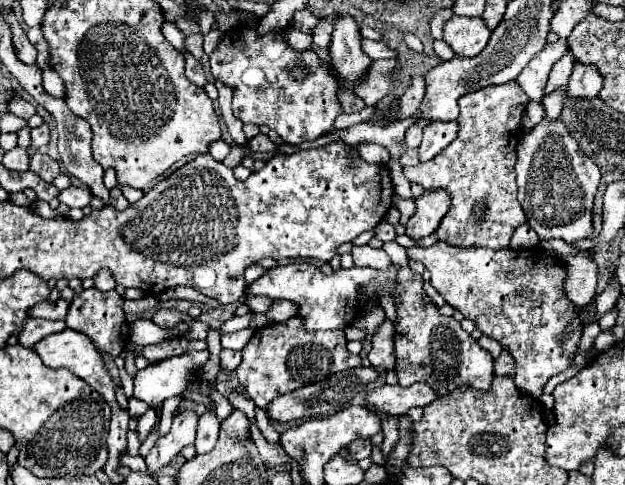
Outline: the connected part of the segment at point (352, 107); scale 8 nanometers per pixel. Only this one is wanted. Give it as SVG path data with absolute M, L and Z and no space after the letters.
M337 16L335 30L331 36L331 60L339 74L339 102L343 112L353 114L365 108L363 98L355 98L355 86L363 82L363 74L367 74L367 66L371 66L371 58L361 50L361 34L351 16Z

